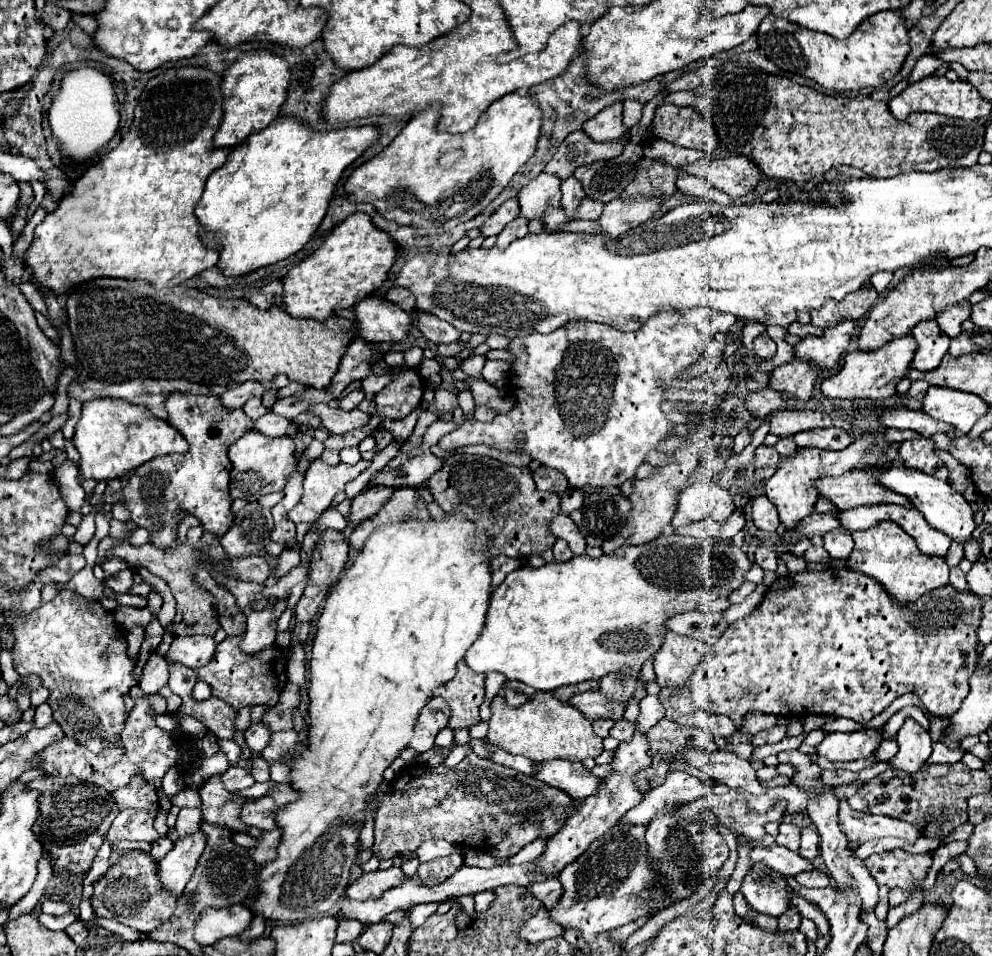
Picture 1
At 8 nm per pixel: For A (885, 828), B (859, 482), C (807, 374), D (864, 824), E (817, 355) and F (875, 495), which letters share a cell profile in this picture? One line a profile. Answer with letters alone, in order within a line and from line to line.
A D
B F
C
E

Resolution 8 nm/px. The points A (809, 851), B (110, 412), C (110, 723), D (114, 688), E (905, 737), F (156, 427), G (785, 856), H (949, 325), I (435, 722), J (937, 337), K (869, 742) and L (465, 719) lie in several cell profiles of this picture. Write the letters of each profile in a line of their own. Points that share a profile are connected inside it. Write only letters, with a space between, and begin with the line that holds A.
A
B F
C D
E
G
H
I
J
K
L

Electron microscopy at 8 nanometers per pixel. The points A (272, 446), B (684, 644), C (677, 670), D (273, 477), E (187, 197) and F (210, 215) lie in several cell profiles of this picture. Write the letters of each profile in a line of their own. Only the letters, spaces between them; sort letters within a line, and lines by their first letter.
A D
B C
E
F

